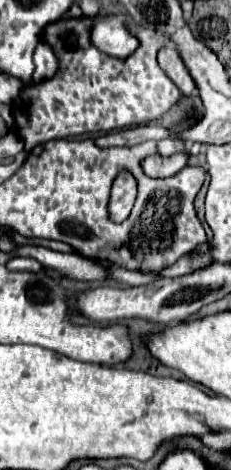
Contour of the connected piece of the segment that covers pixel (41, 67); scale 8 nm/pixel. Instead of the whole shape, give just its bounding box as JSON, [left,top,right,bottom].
[32,40,58,83]

